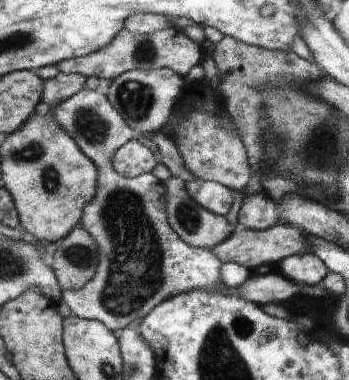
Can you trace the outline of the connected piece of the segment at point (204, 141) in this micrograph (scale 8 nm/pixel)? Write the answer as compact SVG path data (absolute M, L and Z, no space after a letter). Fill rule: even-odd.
M203 81L185 84L174 108L181 112L181 122L172 136L183 156L186 168L198 179L216 181L235 192L243 192L251 174L250 158L242 137L224 108L224 100L218 90L206 86Z

